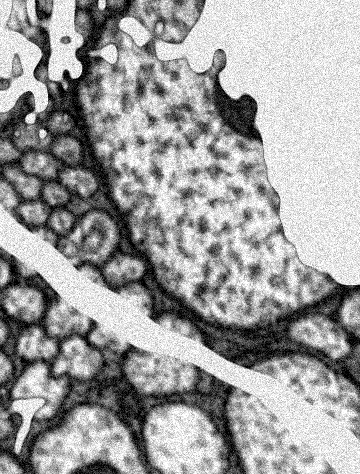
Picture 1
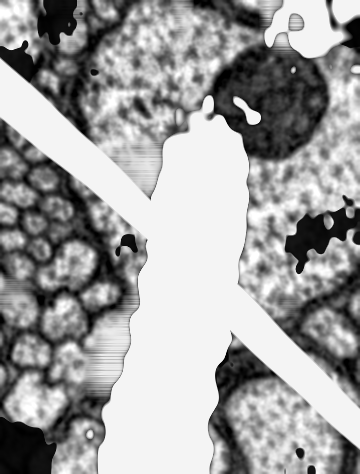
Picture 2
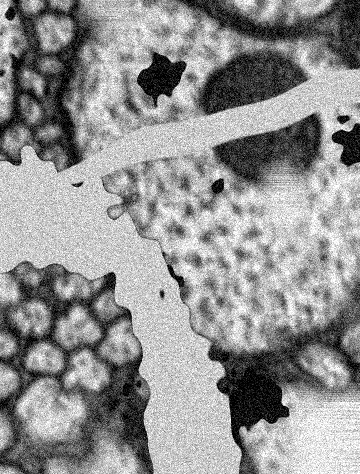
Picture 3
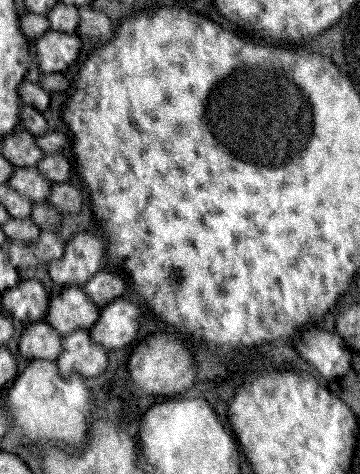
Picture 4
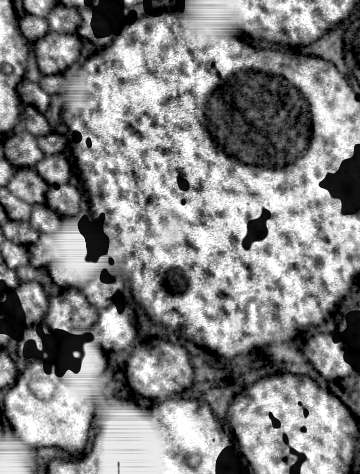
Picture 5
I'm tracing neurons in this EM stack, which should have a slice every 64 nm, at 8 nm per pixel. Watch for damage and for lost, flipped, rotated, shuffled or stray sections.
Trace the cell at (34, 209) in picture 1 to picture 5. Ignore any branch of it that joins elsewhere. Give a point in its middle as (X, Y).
(23, 232)

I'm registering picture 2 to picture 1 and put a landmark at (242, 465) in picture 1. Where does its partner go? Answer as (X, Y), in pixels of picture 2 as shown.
(244, 461)

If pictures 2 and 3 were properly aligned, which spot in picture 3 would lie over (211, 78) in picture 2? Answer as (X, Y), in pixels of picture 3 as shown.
(205, 75)

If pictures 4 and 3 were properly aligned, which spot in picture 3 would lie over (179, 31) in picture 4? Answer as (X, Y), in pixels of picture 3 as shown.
(177, 22)

